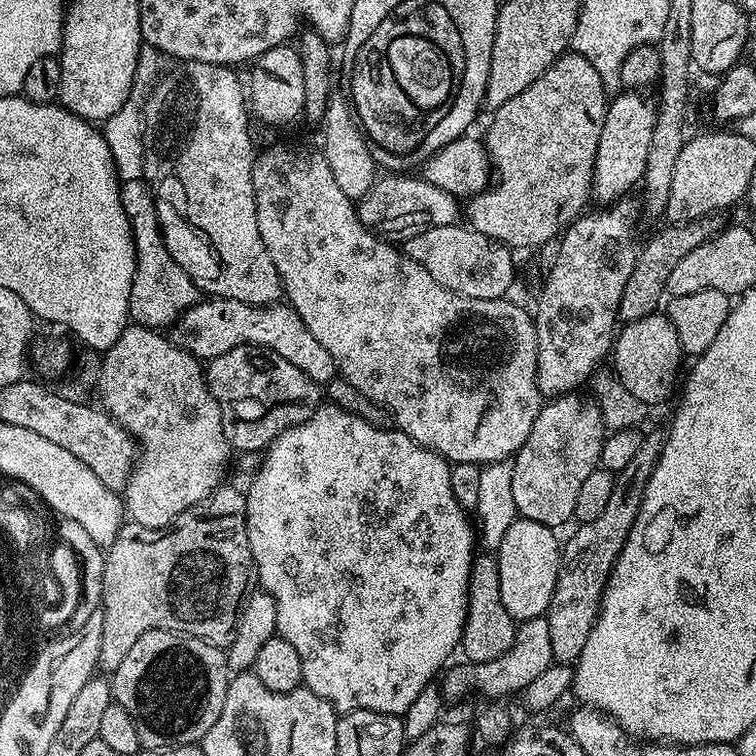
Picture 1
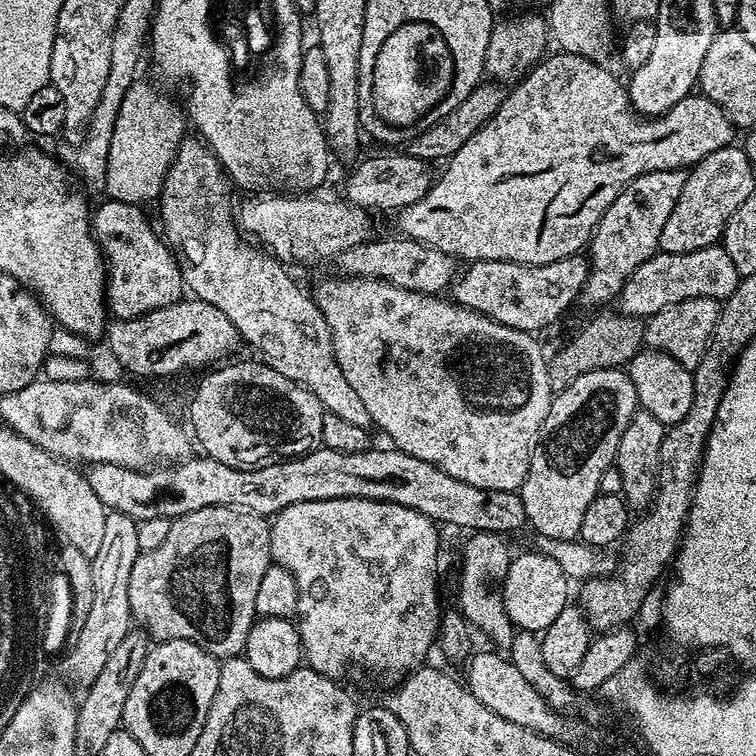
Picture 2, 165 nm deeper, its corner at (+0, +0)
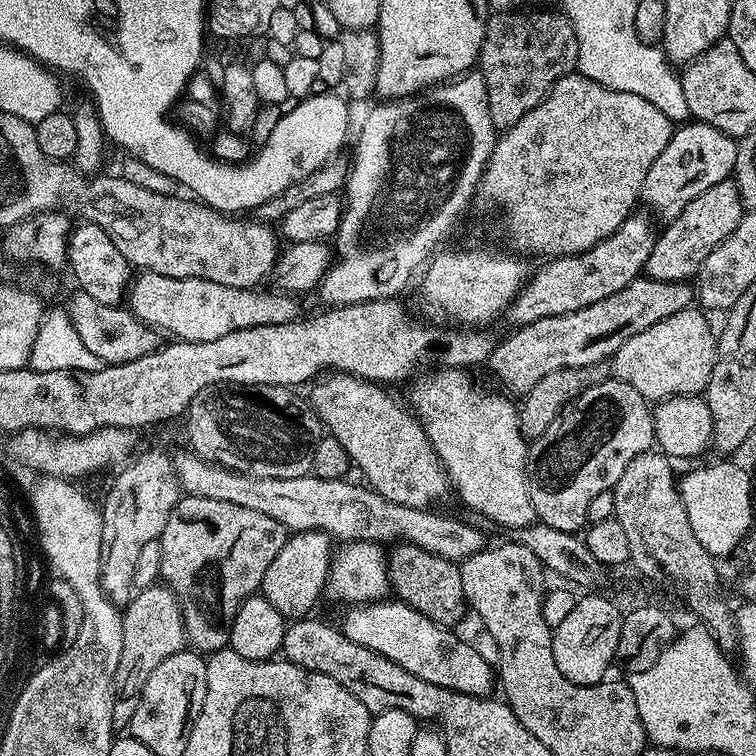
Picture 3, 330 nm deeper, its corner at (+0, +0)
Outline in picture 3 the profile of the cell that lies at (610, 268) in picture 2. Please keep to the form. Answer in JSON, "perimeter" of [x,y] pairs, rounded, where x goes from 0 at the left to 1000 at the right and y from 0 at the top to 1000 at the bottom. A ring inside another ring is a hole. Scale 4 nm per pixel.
{"perimeter":[[[901,163],[890,173],[881,198],[876,198],[876,204],[865,209],[865,220],[854,225],[847,253],[849,270],[858,275],[856,279],[869,292],[873,290],[873,294],[882,294],[897,288],[897,283],[907,278],[910,269],[923,262],[923,257],[939,251],[939,246],[947,246],[972,229],[975,194],[975,187],[970,181],[962,180],[942,164]]]}

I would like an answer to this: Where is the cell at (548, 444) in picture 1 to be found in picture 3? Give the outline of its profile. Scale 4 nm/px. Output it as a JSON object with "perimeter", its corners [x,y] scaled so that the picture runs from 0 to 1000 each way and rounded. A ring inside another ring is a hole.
{"perimeter":[[[813,500],[802,501],[791,511],[780,511],[774,519],[766,519],[735,549],[733,558],[728,558],[722,574],[702,583],[698,594],[698,647],[710,689],[733,696],[733,701],[766,705],[778,693],[775,673],[780,671],[780,663],[791,653],[813,646],[817,632],[823,632],[823,622],[828,622],[840,603],[864,597],[868,570],[862,548],[858,530],[844,521],[839,511],[828,511],[828,505]]]}

